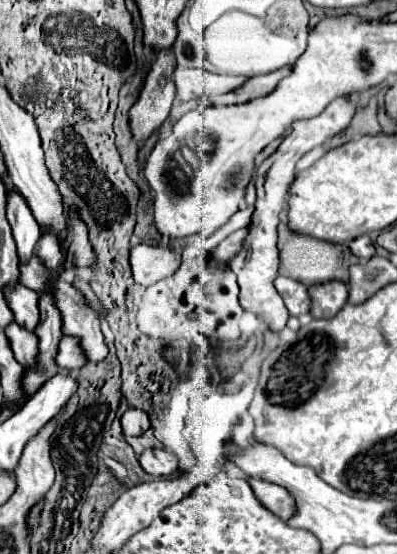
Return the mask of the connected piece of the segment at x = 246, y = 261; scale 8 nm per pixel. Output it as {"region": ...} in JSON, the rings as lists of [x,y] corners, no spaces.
{"region":[[[341,97],[341,99],[333,101],[325,109],[325,113],[321,113],[319,117],[313,117],[309,121],[297,121],[297,125],[293,125],[293,131],[289,133],[289,137],[285,137],[281,141],[277,151],[273,155],[269,155],[257,167],[257,175],[255,175],[257,203],[255,203],[253,221],[249,225],[249,231],[243,239],[241,249],[229,259],[229,267],[237,275],[237,283],[239,283],[239,289],[241,289],[241,295],[239,295],[241,307],[249,313],[261,315],[273,331],[281,331],[285,327],[287,319],[289,319],[285,303],[283,303],[281,295],[277,293],[273,281],[277,277],[277,267],[279,267],[279,251],[277,251],[279,213],[285,207],[289,185],[295,179],[295,165],[305,153],[309,153],[311,149],[323,145],[327,139],[331,139],[337,133],[341,133],[343,129],[347,129],[347,125],[353,119],[353,113],[355,113],[355,105],[347,97]]]}

